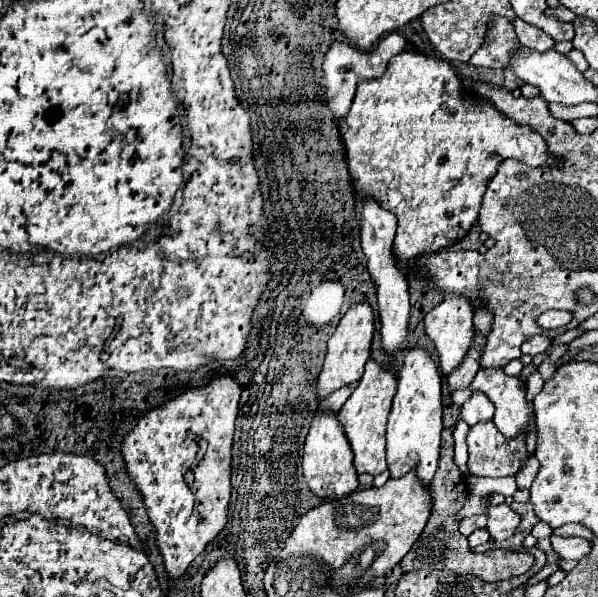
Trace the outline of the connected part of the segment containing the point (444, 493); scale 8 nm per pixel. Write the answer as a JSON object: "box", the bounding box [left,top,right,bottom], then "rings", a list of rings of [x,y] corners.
{"box":[402,427,534,581],"rings":[[[454,427],[442,431],[442,451],[438,459],[438,471],[432,479],[430,493],[432,493],[432,513],[430,519],[418,537],[418,541],[412,545],[412,549],[402,559],[402,569],[408,573],[410,569],[450,569],[456,573],[470,573],[482,581],[502,581],[516,575],[526,573],[534,557],[526,551],[512,551],[512,549],[492,549],[485,553],[474,553],[468,545],[468,539],[458,531],[458,523],[454,521],[456,511],[466,503],[466,497],[470,493],[464,475],[454,465],[454,439],[452,439]]]}

